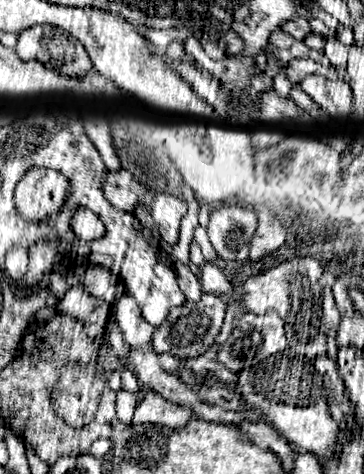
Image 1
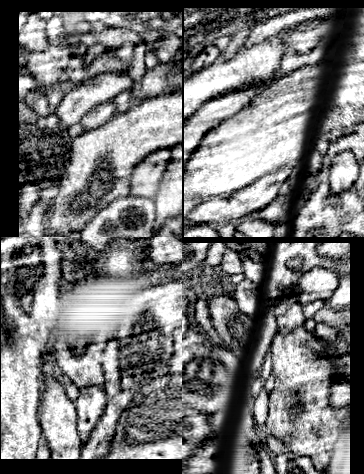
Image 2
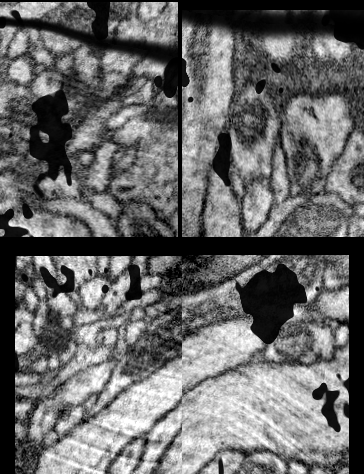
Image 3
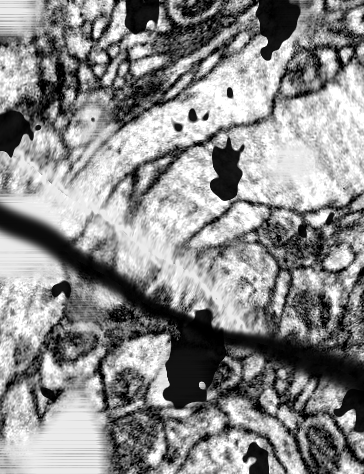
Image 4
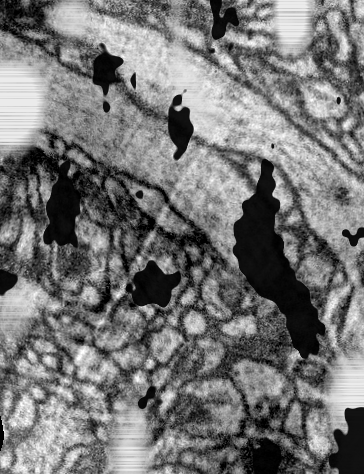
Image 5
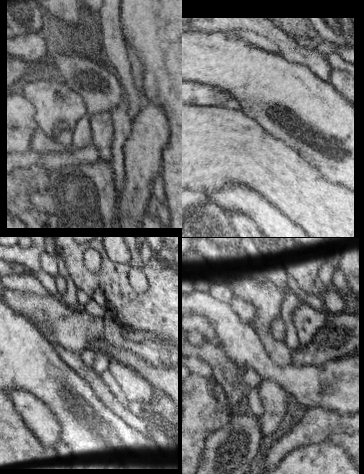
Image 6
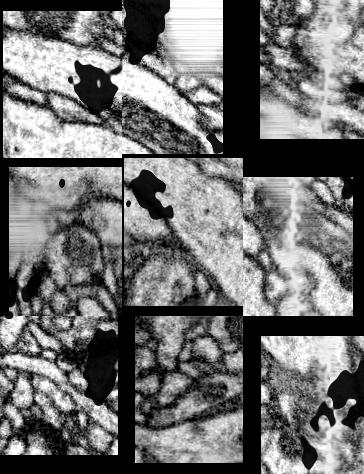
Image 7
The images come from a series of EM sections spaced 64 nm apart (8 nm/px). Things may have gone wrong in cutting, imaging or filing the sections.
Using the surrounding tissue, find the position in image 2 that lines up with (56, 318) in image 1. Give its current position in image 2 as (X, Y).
(310, 332)

